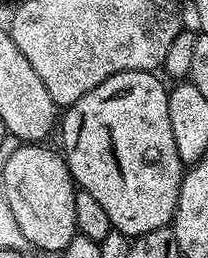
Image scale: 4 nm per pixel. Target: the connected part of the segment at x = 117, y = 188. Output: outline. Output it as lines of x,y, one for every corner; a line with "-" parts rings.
121,72
116,74
112,78
100,82
100,86
96,86
88,94
84,94
84,98
80,98
76,103
69,105
65,109
66,117
63,120
61,117
60,120
60,132
62,128
62,145
60,145
60,148
65,155
70,177
74,179
75,185
81,191
92,194
92,198
96,198
96,202
100,202
100,207
108,214
111,229
119,231
120,234
129,238
143,236
157,228
167,227
173,221
184,175
184,165
180,154
176,154
176,142
172,138
172,121
168,119
170,93
167,85
162,85
156,77
157,75
154,72

